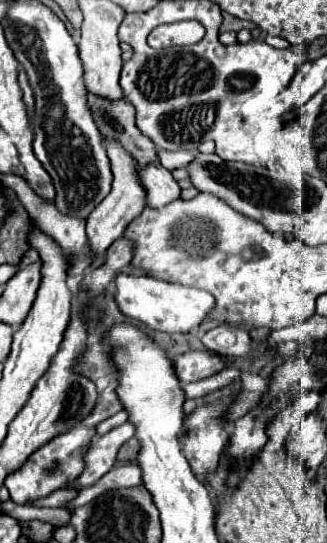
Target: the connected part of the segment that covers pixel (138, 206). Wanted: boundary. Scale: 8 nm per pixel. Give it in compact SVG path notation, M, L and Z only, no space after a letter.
M111 142L107 144L107 156L111 160L111 172L113 172L113 186L109 196L89 214L87 218L87 240L89 240L89 250L91 254L87 256L79 256L79 254L71 254L65 252L67 258L67 272L69 276L79 276L83 274L95 260L95 256L103 256L105 250L123 236L123 230L127 228L127 222L131 222L133 218L139 216L139 210L143 210L145 206L145 190L139 186L139 180L135 178L135 162L131 158L127 158L127 152L117 144Z

